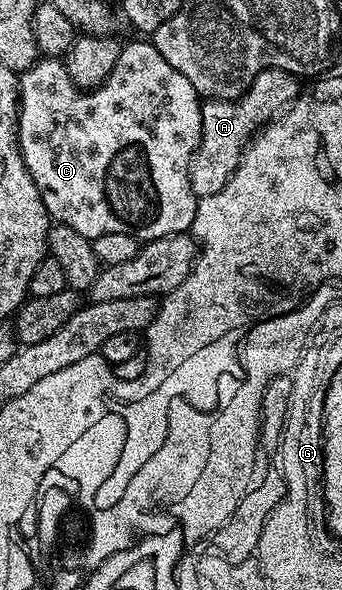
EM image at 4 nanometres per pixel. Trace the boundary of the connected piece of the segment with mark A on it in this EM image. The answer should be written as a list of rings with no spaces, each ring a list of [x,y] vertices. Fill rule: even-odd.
[[[270,67],[249,85],[247,92],[237,99],[209,99],[201,113],[201,141],[191,158],[189,181],[193,193],[204,199],[217,193],[233,177],[247,144],[275,118],[287,110],[301,90],[300,76],[290,75],[285,69]]]

